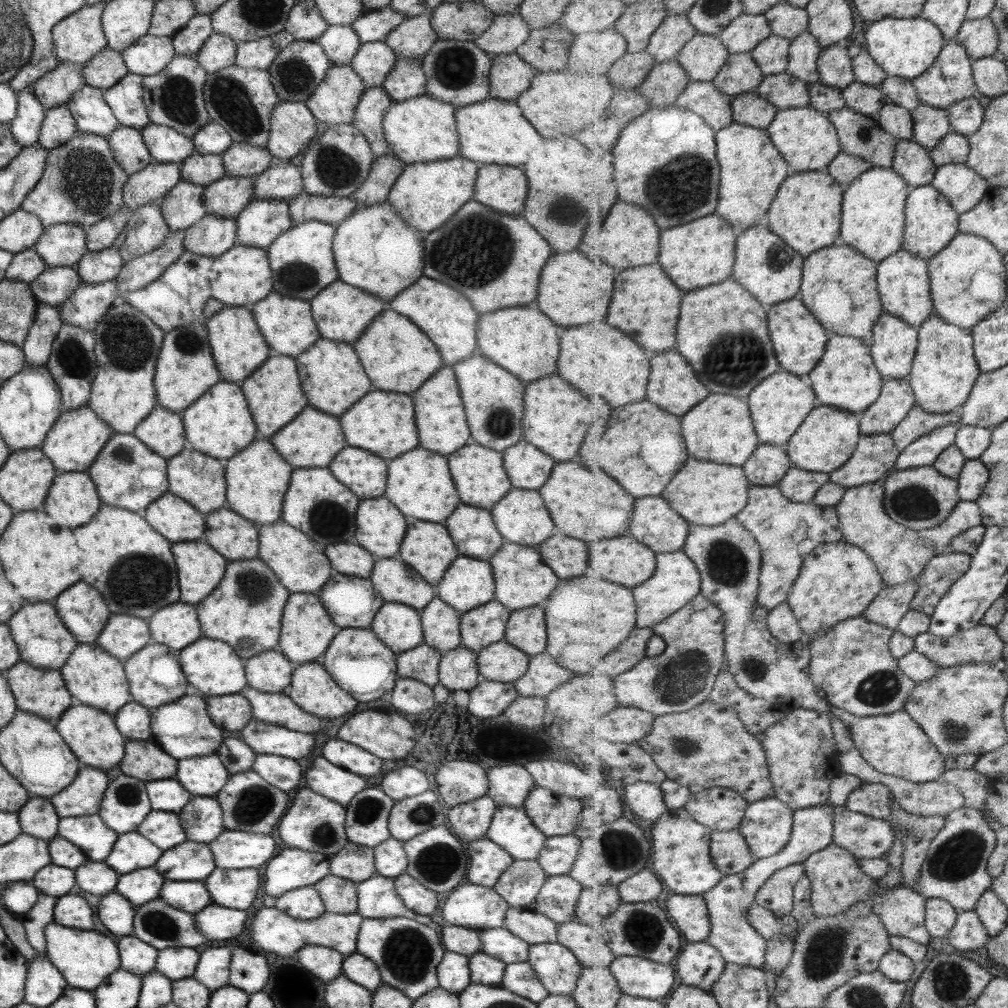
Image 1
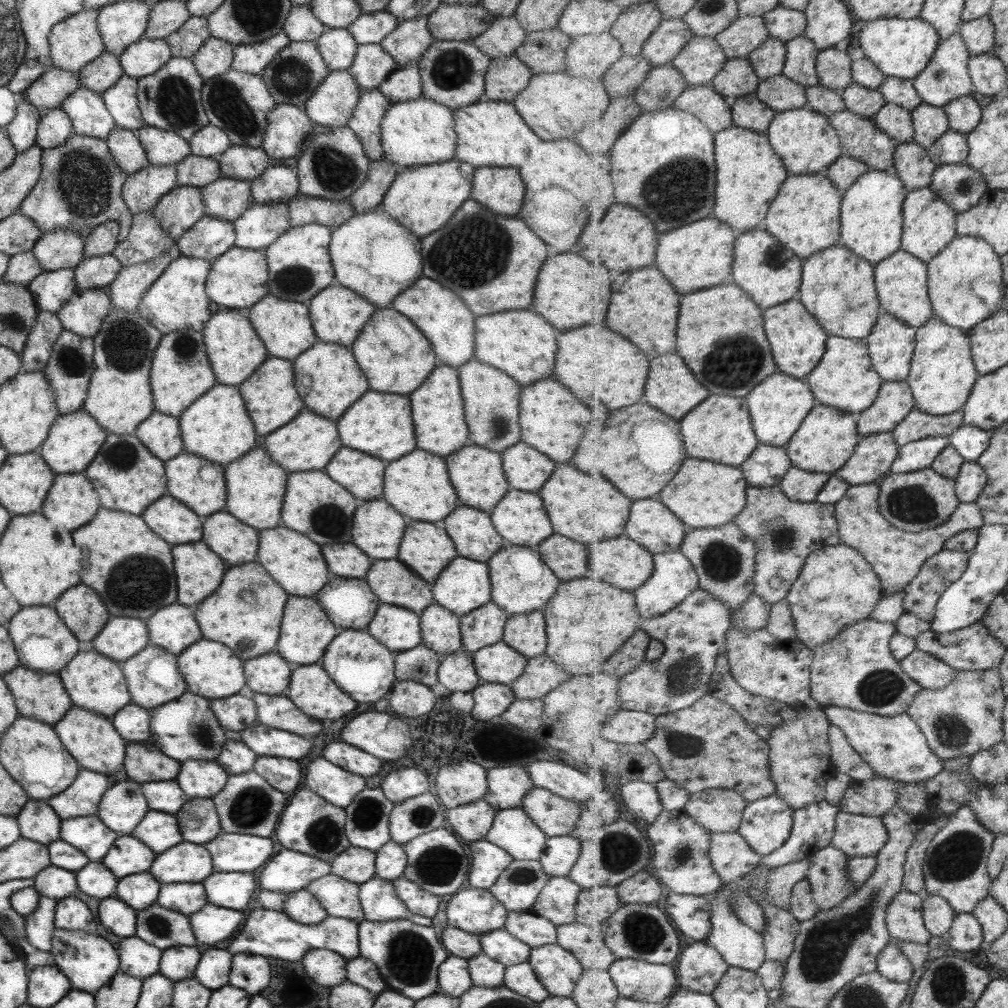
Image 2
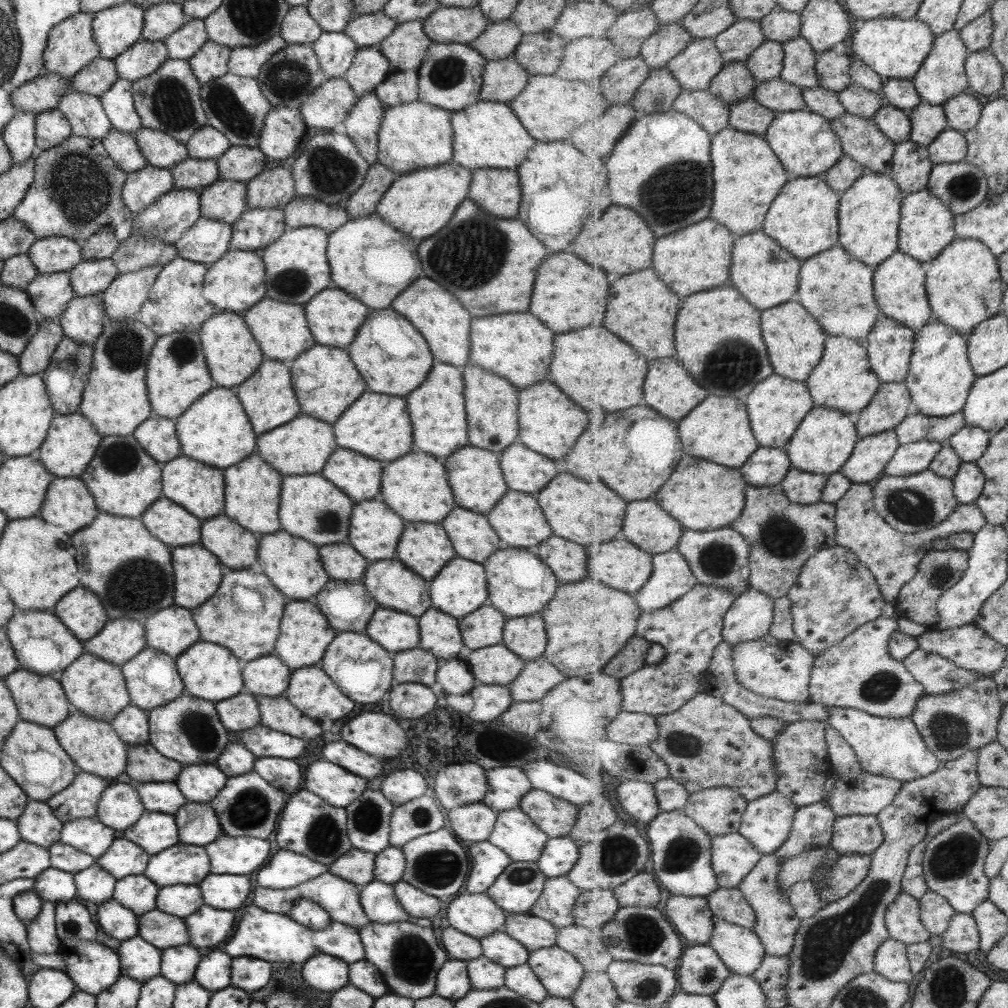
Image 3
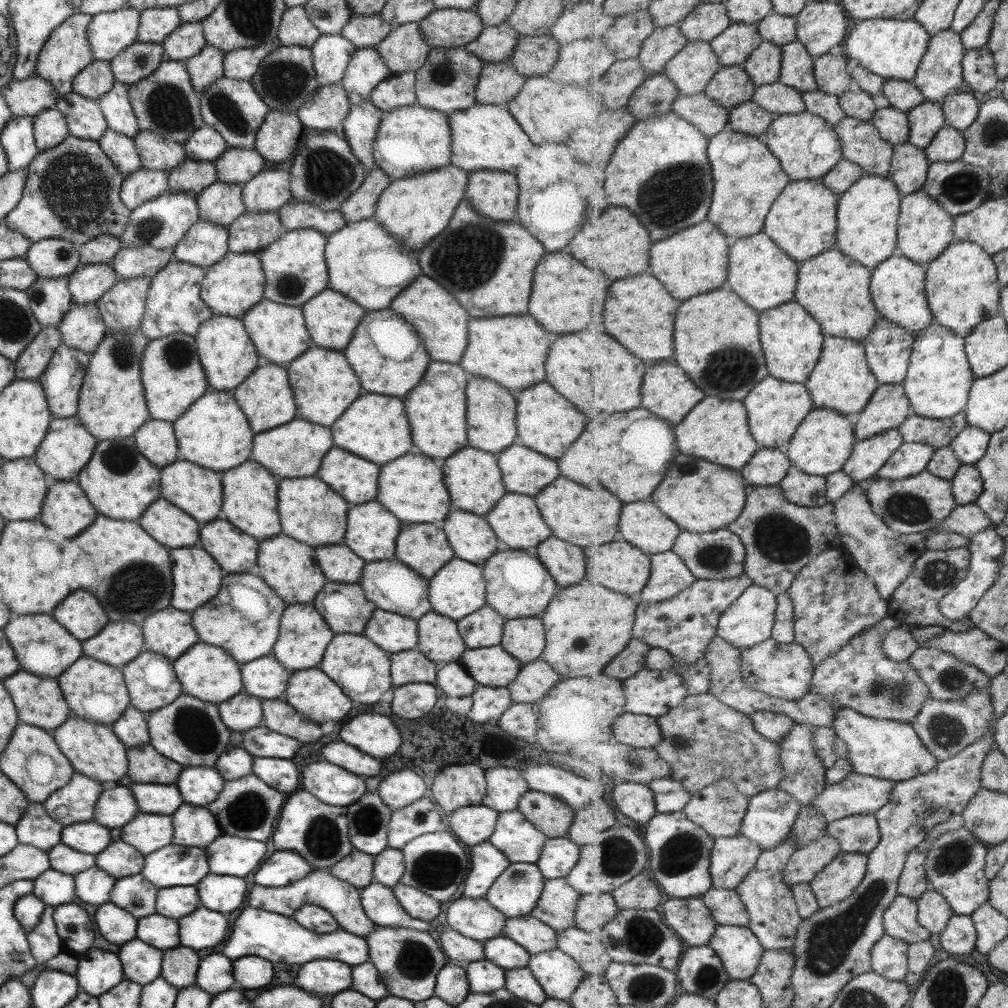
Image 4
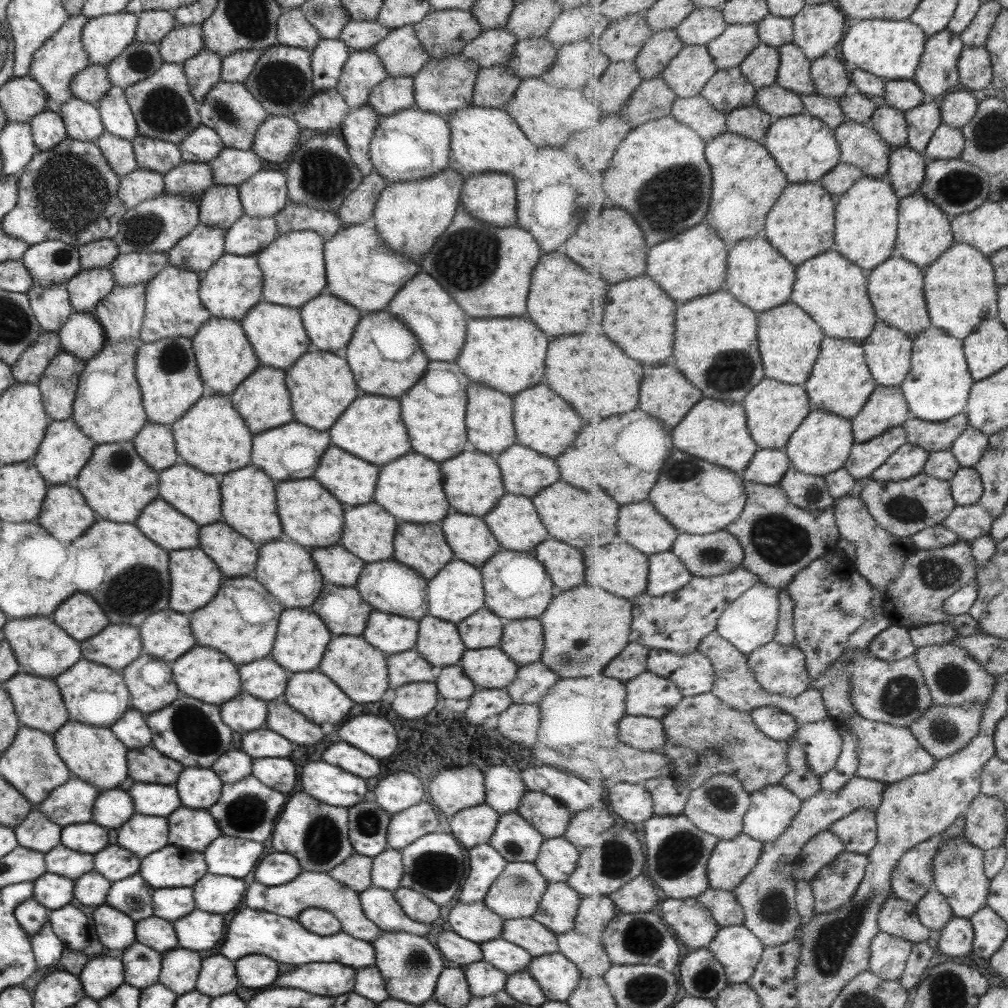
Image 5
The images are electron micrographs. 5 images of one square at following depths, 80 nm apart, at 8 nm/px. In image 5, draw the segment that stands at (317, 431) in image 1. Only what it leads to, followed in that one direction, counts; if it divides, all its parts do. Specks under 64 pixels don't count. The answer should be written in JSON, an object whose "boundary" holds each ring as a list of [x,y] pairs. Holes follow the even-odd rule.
{"boundary":[[[291,421],[252,435],[250,464],[264,472],[272,481],[301,480],[312,478],[322,452],[330,444],[325,432],[315,432],[312,428]]]}

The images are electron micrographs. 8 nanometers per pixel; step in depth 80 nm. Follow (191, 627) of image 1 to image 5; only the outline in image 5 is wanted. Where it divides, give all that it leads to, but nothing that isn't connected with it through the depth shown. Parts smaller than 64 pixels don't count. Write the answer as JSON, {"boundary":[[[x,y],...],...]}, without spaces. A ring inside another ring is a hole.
{"boundary":[[[170,609],[155,612],[138,628],[142,653],[168,664],[196,646],[191,634],[189,615]]]}

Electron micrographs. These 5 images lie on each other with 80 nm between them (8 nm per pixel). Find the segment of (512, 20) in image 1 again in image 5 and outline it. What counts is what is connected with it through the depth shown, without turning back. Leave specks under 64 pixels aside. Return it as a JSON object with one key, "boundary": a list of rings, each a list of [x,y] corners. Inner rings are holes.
{"boundary":[[[504,26],[482,30],[460,50],[469,60],[474,60],[479,69],[505,65],[509,60],[516,38]]]}

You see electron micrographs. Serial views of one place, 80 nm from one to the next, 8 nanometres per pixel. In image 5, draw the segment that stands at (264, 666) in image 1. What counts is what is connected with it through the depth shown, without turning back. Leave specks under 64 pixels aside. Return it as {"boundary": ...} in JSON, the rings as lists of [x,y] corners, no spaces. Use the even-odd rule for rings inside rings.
{"boundary":[[[255,660],[238,666],[240,688],[253,698],[270,701],[284,693],[289,672],[275,661]]]}

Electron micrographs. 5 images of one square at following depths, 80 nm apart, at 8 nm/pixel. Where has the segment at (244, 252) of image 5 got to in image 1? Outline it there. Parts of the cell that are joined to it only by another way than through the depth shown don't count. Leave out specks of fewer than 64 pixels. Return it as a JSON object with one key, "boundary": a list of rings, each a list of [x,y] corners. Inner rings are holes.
{"boundary":[[[254,198],[234,219],[236,243],[265,249],[292,227],[288,203],[276,199]]]}

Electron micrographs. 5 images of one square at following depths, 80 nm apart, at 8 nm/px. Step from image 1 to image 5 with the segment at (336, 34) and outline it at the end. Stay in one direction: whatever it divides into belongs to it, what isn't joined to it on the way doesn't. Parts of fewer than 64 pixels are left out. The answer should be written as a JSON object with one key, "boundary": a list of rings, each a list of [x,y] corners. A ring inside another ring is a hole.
{"boundary":[[[319,39],[310,52],[312,87],[315,93],[333,89],[341,74],[341,67],[348,57],[348,46],[335,39]]]}

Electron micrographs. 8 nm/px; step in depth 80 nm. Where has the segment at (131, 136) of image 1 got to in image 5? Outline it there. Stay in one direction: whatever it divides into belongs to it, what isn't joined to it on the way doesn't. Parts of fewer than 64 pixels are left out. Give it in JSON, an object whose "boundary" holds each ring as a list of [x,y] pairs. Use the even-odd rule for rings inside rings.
{"boundary":[[[103,132],[93,143],[99,147],[109,169],[119,179],[137,169],[131,142]]]}

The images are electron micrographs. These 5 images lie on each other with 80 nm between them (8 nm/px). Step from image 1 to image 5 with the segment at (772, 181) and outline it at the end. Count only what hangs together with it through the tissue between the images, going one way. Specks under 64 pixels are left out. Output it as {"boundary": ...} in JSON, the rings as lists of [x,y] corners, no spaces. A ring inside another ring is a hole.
{"boundary":[[[727,132],[708,141],[706,159],[713,166],[713,204],[709,208],[707,222],[715,228],[717,236],[725,241],[730,251],[740,240],[756,237],[763,233],[768,214],[775,206],[781,193],[790,182],[785,172],[777,165],[777,159],[769,152],[763,141],[753,140],[747,136]]]}

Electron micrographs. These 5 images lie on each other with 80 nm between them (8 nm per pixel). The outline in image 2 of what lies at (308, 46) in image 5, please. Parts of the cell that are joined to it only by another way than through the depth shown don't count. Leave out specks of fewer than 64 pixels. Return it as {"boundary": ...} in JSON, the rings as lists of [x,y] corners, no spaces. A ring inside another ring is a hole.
{"boundary":[[[308,4],[291,7],[282,26],[282,31],[291,42],[315,42],[326,30],[313,15]]]}

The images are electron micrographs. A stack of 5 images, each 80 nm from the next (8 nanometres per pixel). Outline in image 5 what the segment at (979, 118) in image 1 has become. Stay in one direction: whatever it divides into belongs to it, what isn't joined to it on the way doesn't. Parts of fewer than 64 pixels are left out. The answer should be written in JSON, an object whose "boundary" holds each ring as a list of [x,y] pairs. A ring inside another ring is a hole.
{"boundary":[[[955,91],[945,96],[940,110],[945,124],[962,129],[977,115],[979,100],[971,92]]]}

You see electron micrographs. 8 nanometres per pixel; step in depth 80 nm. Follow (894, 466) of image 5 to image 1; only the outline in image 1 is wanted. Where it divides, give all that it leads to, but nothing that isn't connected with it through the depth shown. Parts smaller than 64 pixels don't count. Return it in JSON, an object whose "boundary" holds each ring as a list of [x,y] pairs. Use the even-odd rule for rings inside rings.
{"boundary":[[[961,422],[948,424],[912,442],[905,450],[900,451],[897,470],[935,464],[944,450],[956,444],[956,436],[961,427]]]}

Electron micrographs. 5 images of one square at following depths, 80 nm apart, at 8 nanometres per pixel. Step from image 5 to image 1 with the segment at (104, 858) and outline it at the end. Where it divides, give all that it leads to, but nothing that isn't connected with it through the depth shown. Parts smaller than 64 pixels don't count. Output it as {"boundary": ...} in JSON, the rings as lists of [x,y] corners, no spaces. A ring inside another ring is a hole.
{"boundary":[[[136,831],[118,834],[104,864],[112,868],[118,875],[133,872],[141,868],[155,865],[162,850],[153,846]]]}

